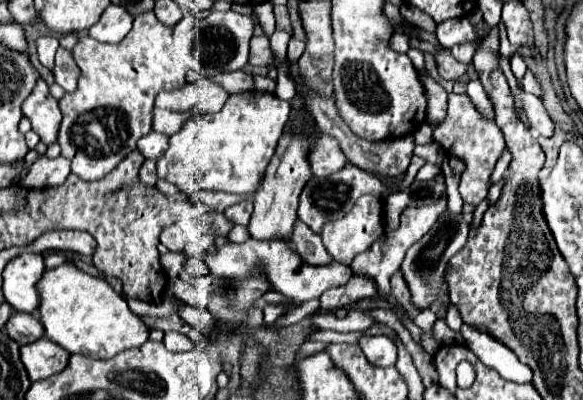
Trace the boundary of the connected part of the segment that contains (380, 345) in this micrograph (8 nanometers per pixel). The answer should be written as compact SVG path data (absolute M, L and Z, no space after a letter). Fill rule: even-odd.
M386 335L362 337L360 339L360 349L368 357L368 361L372 365L376 365L376 367L392 367L392 365L396 365L396 359L398 359L396 345Z

